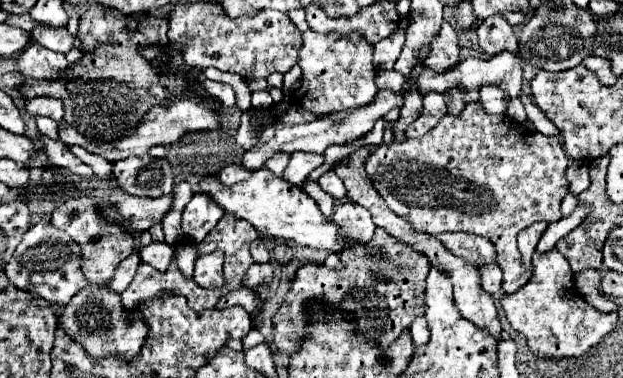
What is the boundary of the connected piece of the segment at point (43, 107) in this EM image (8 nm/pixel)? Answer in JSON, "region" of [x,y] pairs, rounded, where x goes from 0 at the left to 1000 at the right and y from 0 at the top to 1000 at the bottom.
{"region":[[[55,257],[42,272],[42,299],[45,304],[74,304],[96,325],[103,315],[103,278],[93,262],[83,257]]]}

